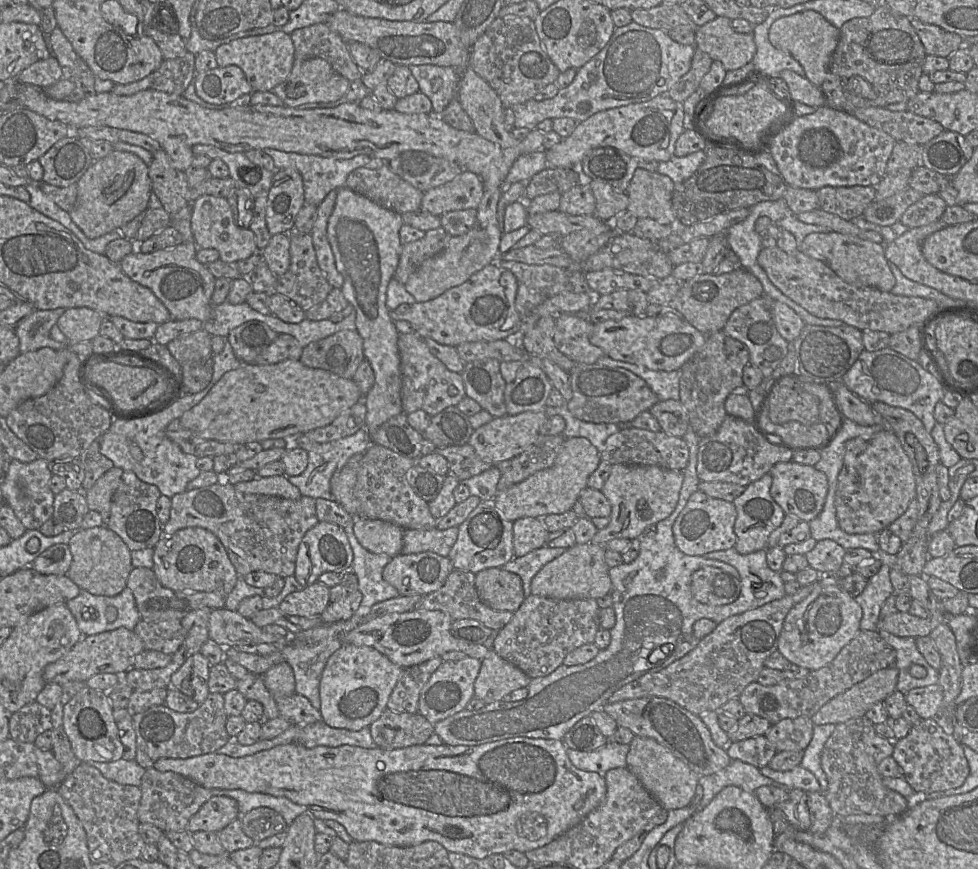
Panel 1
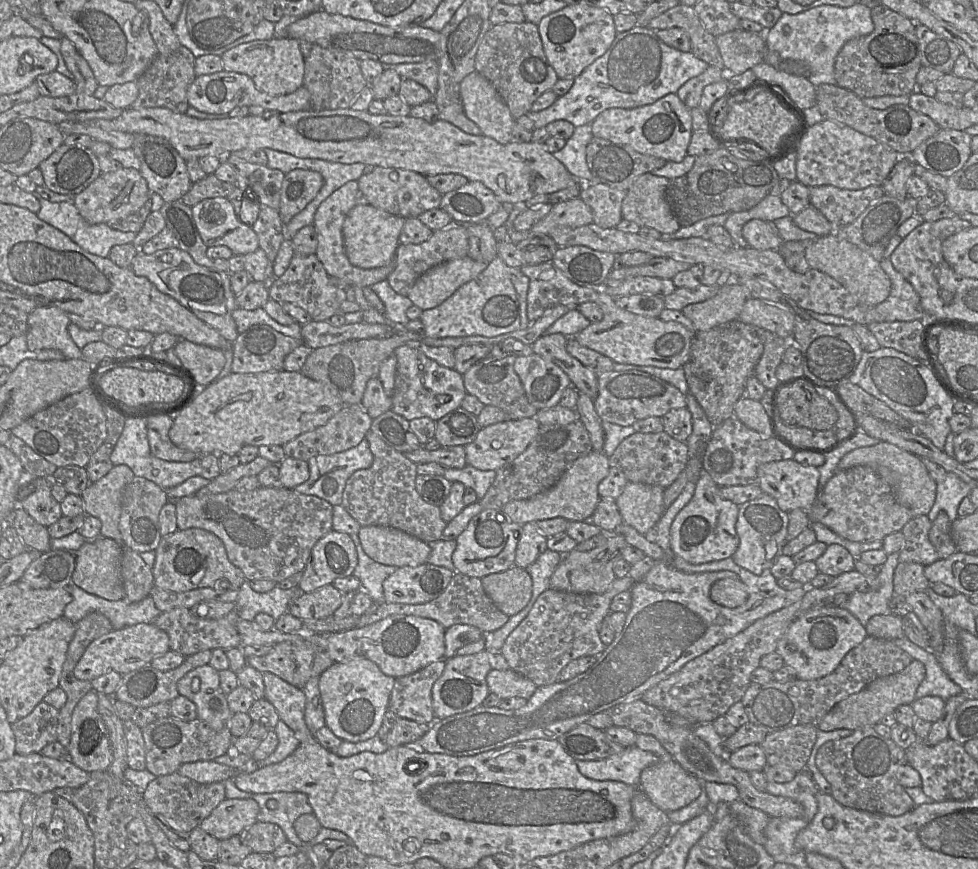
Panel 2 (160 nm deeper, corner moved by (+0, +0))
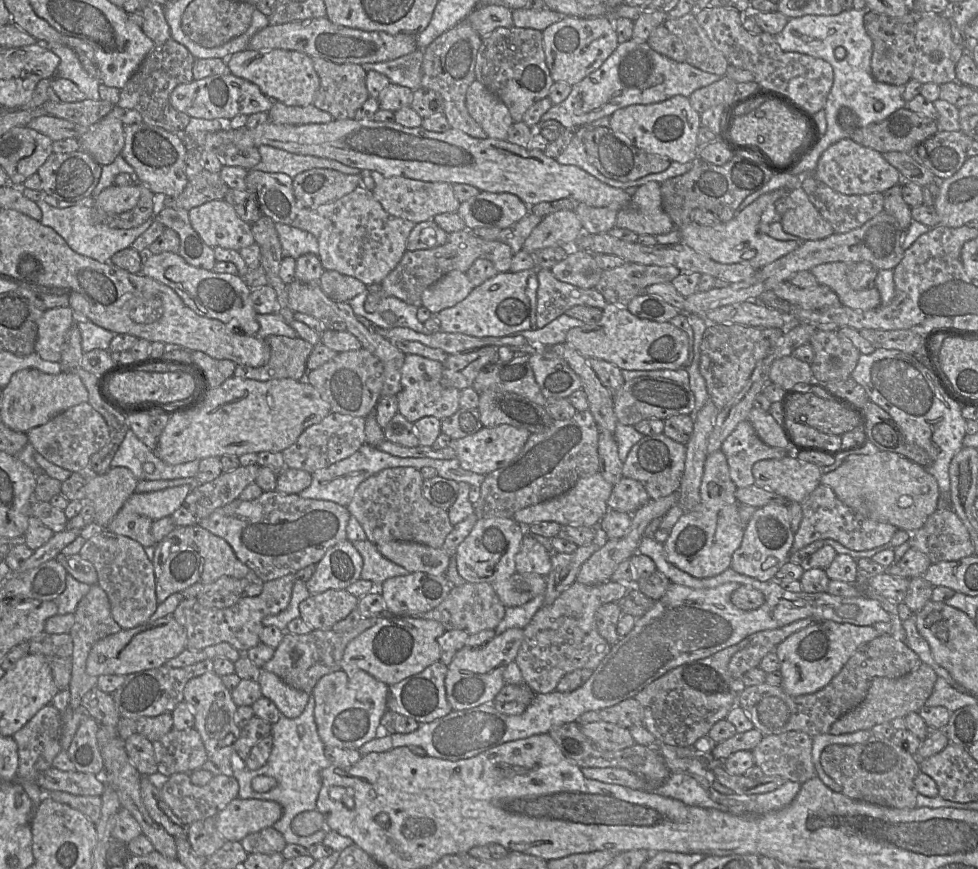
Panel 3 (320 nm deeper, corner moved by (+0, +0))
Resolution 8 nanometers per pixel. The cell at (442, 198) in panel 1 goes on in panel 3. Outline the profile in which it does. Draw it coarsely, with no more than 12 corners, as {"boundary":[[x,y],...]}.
{"boundary":[[510,193],[460,203],[466,229],[505,229],[530,212]]}

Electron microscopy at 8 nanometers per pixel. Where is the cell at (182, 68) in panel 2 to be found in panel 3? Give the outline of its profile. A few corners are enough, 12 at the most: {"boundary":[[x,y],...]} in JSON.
{"boundary":[[171,38],[154,46],[117,105],[182,134],[191,117],[171,105],[194,80],[195,58]]}

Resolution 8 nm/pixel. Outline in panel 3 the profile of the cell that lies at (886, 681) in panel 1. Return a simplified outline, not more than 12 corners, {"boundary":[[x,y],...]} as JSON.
{"boundary":[[921,663],[875,677],[865,699],[830,734],[871,730],[919,712],[938,676]]}

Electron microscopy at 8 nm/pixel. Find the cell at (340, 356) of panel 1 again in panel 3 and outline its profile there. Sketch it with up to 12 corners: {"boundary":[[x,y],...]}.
{"boundary":[[365,348],[337,353],[305,380],[332,413],[366,417],[384,367]]}

